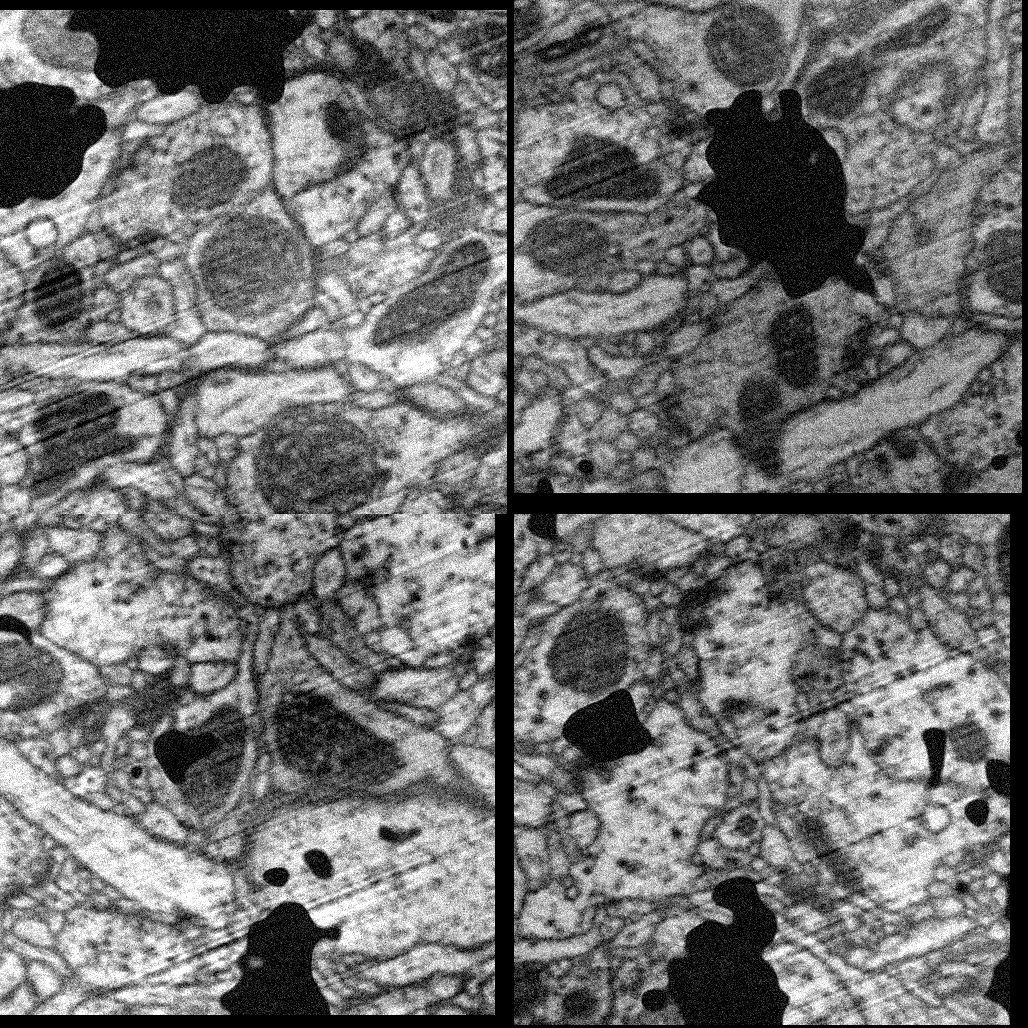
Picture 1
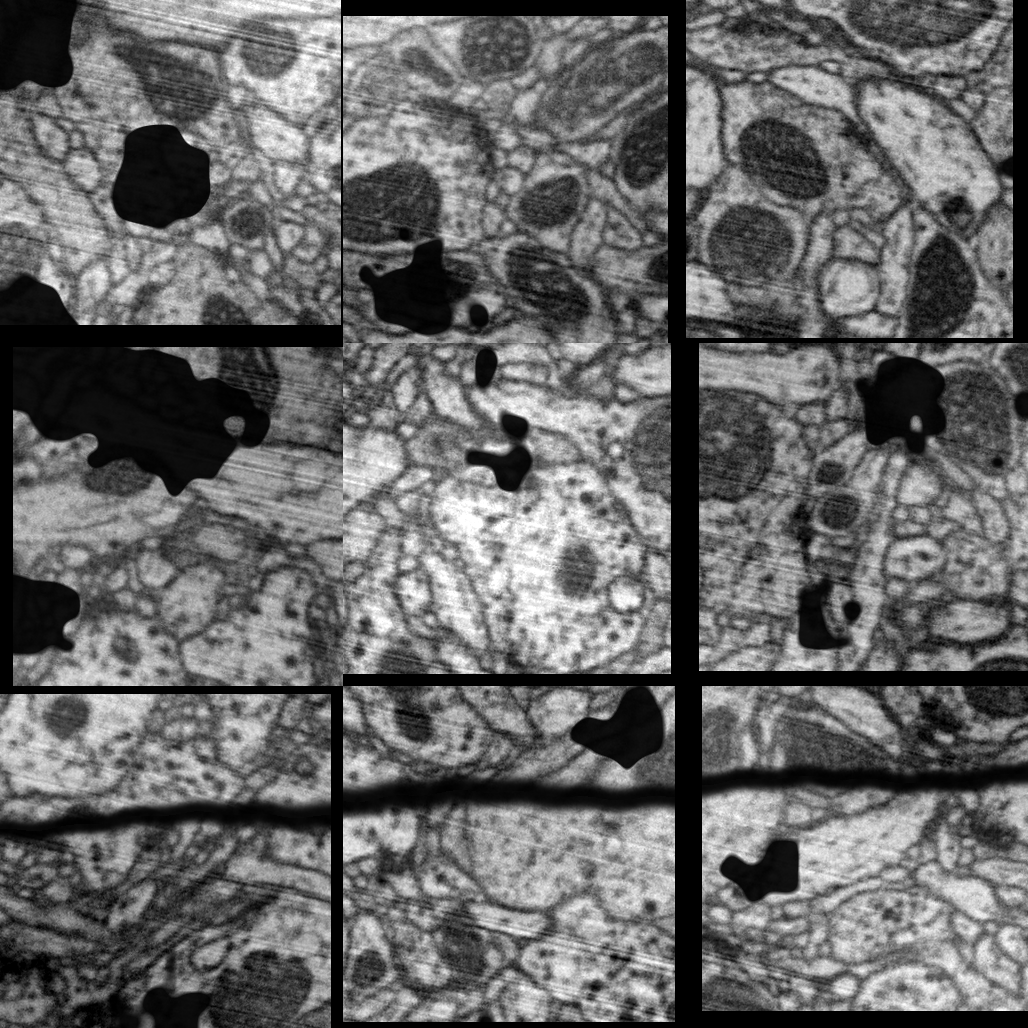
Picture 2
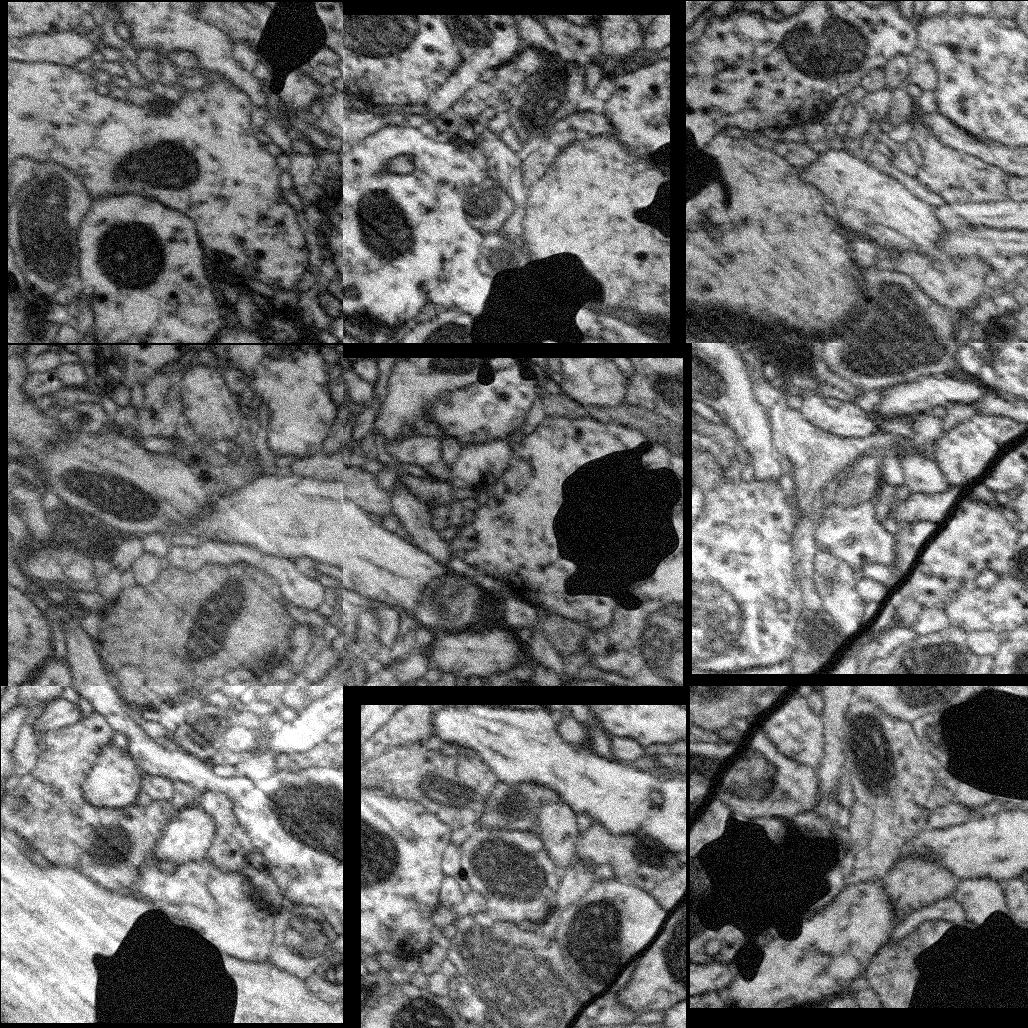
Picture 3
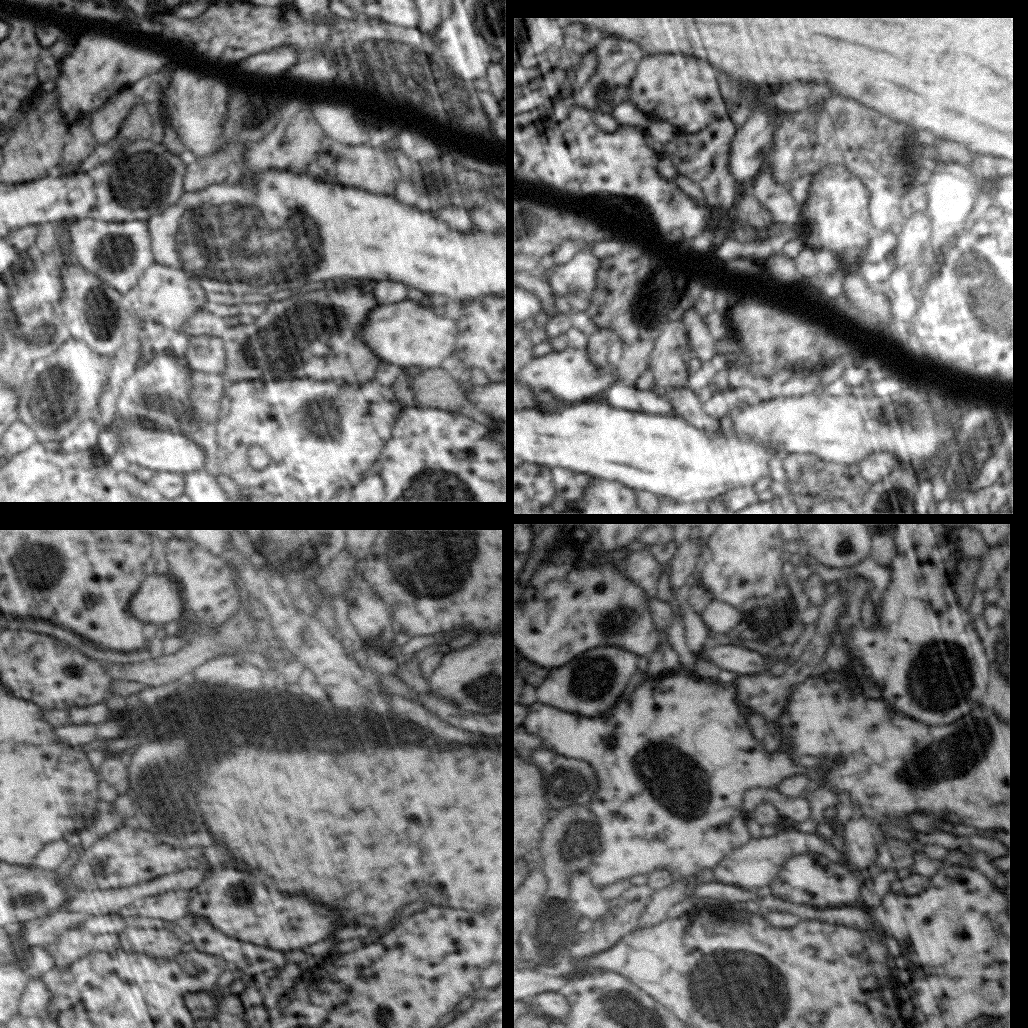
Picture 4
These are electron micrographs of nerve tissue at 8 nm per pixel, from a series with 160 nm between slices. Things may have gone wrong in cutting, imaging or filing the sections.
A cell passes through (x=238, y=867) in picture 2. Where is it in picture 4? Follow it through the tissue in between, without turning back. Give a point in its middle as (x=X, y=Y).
(x=752, y=866)

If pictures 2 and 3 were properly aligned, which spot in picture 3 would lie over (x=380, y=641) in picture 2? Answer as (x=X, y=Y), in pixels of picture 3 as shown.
(x=420, y=398)

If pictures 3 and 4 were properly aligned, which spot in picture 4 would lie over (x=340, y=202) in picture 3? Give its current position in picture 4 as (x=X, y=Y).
(x=743, y=786)

